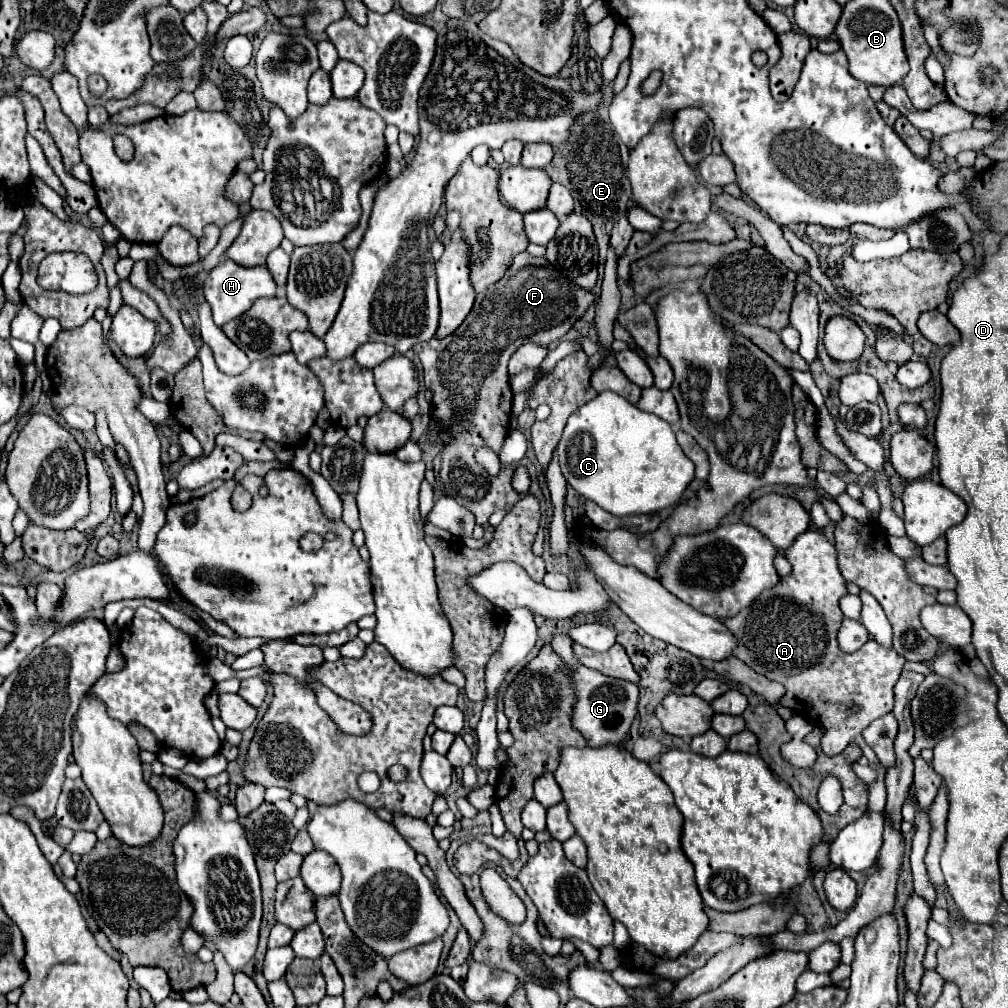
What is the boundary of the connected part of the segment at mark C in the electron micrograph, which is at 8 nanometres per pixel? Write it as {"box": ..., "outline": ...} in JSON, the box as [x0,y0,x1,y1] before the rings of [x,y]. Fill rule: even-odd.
{"box":[556,392,694,516],"outline":[[[616,392],[598,394],[594,400],[578,408],[568,418],[556,450],[560,458],[562,476],[566,478],[566,482],[580,496],[596,502],[612,516],[652,514],[652,512],[658,514],[664,508],[680,504],[688,484],[694,480],[692,462],[688,460],[688,456],[684,456],[684,452],[680,452],[672,426],[654,414],[638,410],[634,404],[630,404]]]}

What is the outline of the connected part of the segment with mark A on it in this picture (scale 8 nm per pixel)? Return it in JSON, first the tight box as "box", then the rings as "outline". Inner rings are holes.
{"box":[724,530,906,812],"outline":[[[806,530],[804,534],[800,534],[792,542],[792,546],[786,552],[788,552],[788,562],[792,564],[792,572],[788,576],[780,578],[780,584],[766,588],[748,608],[742,608],[742,612],[732,616],[732,620],[724,620],[726,628],[736,636],[734,656],[740,658],[744,664],[748,664],[754,672],[764,674],[768,680],[784,684],[786,696],[782,696],[778,704],[794,710],[796,714],[810,718],[812,722],[816,722],[824,728],[822,752],[826,756],[840,754],[852,742],[862,748],[870,766],[878,770],[878,782],[870,784],[870,804],[868,806],[872,812],[884,812],[884,804],[886,804],[884,774],[886,774],[886,768],[882,764],[878,764],[876,754],[864,742],[862,730],[872,720],[892,712],[892,708],[894,708],[892,688],[894,688],[896,680],[900,678],[906,660],[900,654],[896,654],[894,648],[884,648],[884,646],[876,644],[874,640],[864,644],[854,654],[840,652],[838,628],[840,628],[844,614],[842,614],[838,602],[844,594],[848,594],[848,590],[846,590],[846,580],[842,578],[842,574],[838,570],[836,550],[820,530]],[[852,704],[860,706],[860,712],[852,714],[850,712]]]}

